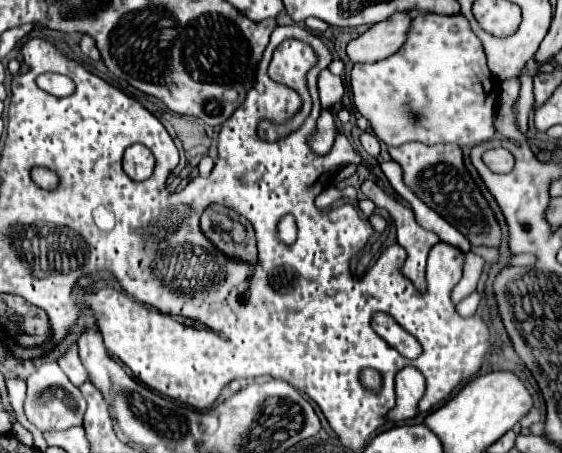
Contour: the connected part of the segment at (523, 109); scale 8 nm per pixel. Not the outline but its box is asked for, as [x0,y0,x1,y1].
[515,71,535,133]

